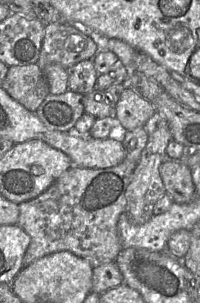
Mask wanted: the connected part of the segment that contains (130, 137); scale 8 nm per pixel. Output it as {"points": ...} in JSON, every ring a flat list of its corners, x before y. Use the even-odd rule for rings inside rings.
{"points":[[144,127,125,131,122,143,126,157,120,164,104,169,72,165,36,198,18,204,20,214,17,225,30,236,30,244,23,259,24,267,60,251,72,252,86,259,94,268,116,260,123,249,117,224,125,211,126,189,148,136]]}

